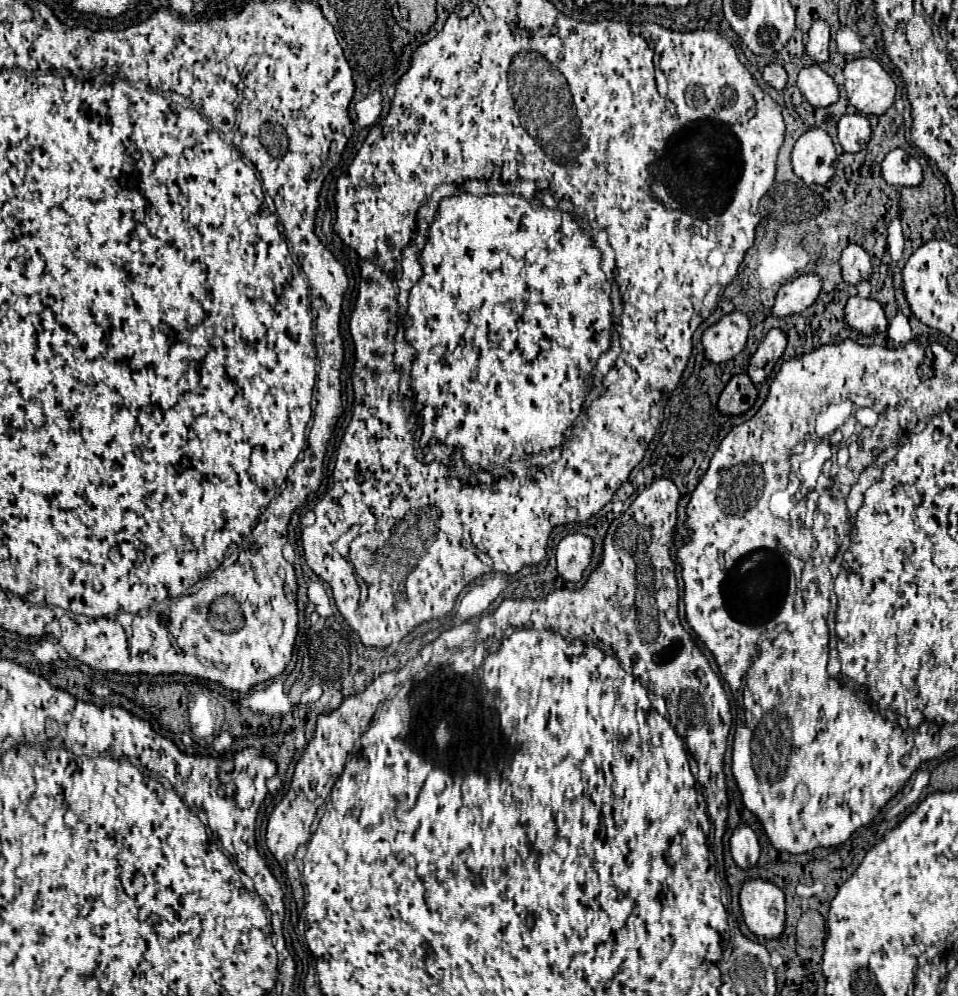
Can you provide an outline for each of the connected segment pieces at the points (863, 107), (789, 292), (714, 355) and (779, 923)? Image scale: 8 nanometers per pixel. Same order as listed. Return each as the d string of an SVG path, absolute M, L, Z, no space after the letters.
M860 57L844 67L848 101L866 115L882 115L894 103L896 85L876 59Z
M814 273L800 275L792 283L786 283L780 287L776 295L776 305L772 307L774 317L784 317L784 315L794 315L802 313L806 307L810 307L816 297L822 291L822 279Z
M742 311L724 315L716 325L708 327L702 335L704 355L712 363L724 363L736 357L748 341L750 321Z
M750 879L740 891L740 907L746 927L758 939L780 939L786 929L784 891L770 881Z

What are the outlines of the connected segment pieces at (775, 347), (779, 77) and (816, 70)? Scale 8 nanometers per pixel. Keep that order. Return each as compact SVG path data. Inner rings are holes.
M774 327L766 333L762 343L758 345L758 351L752 355L748 367L748 375L754 383L762 383L770 375L776 361L782 357L786 343L788 343L788 333L784 329Z
M772 63L772 65L766 65L764 71L762 71L762 77L768 85L772 85L774 89L784 89L786 87L786 81L788 81L788 75L786 75L786 69L784 65L780 63Z
M810 65L800 71L798 89L814 107L830 107L838 101L838 87L820 65Z

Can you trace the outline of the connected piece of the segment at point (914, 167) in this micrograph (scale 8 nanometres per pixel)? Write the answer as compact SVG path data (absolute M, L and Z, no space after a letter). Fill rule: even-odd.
M892 149L882 161L882 177L896 187L914 187L922 183L922 167L904 149Z

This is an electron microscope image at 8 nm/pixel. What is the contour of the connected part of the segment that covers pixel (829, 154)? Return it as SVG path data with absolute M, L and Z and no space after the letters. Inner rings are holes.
M812 127L806 133L802 133L794 145L792 167L794 173L806 185L824 185L826 181L830 181L836 173L836 163L838 155L834 143L830 135L820 127Z

